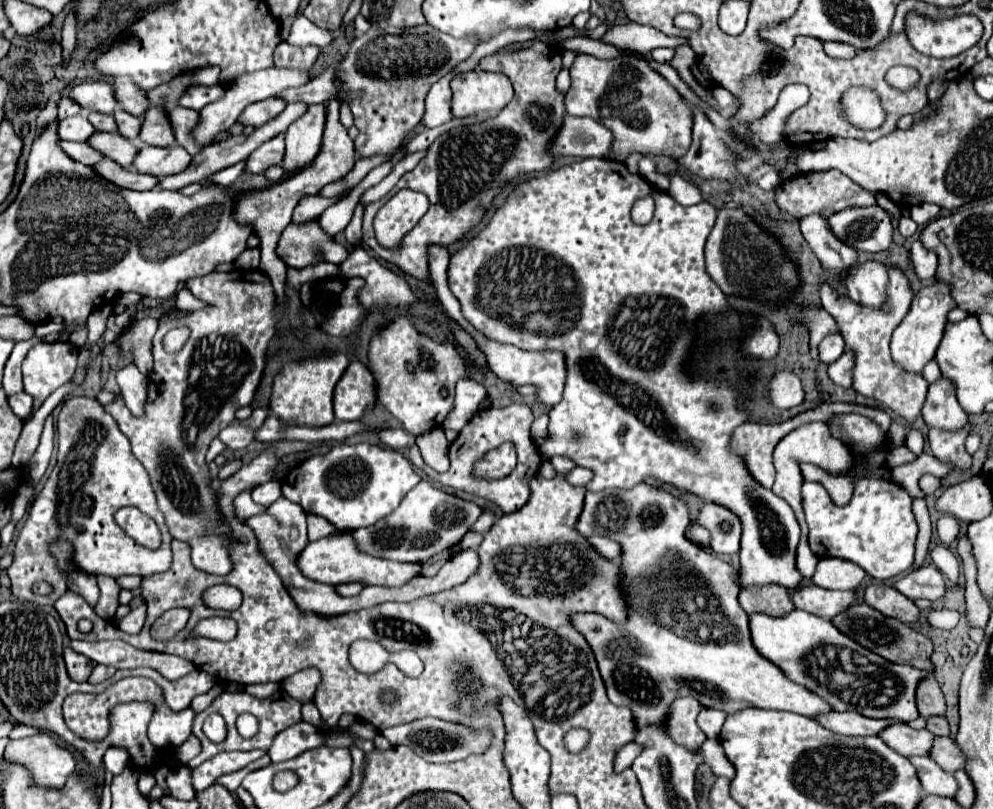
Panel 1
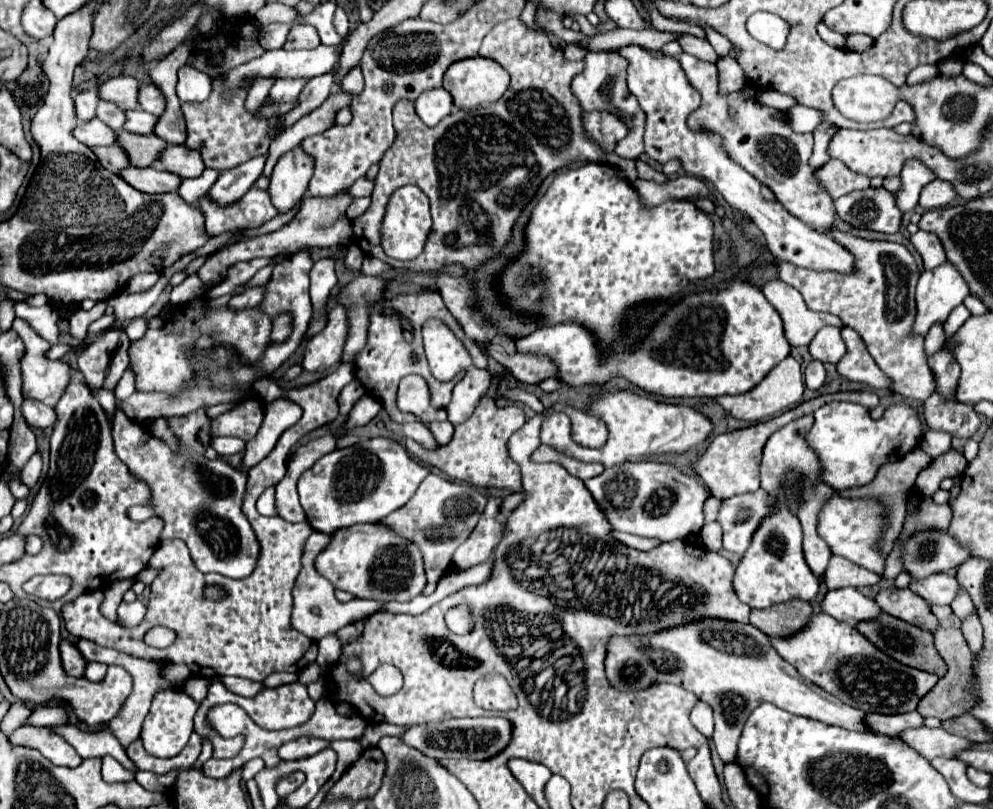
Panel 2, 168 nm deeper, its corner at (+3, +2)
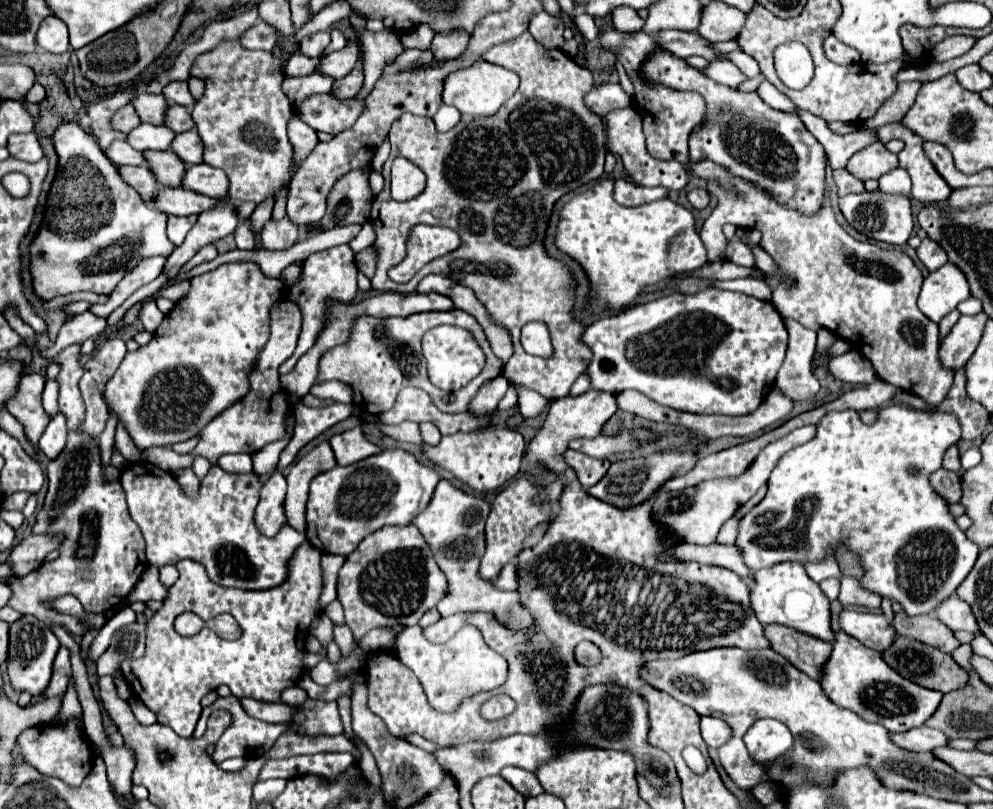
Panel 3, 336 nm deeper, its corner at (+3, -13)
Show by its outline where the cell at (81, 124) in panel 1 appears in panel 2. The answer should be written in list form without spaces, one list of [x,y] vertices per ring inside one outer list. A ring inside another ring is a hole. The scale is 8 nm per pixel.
[[[97,117],[93,121],[87,121],[83,125],[79,125],[75,129],[75,137],[89,145],[89,147],[95,147],[95,145],[115,145],[117,143],[117,133],[109,129],[109,125],[103,125],[103,121],[99,121]]]

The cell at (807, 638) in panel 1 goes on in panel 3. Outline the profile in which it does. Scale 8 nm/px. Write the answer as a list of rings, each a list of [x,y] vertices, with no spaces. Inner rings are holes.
[[[841,630],[835,632],[833,652],[823,666],[821,688],[839,708],[849,708],[863,720],[885,726],[889,732],[907,732],[915,726],[923,726],[943,698],[943,694],[937,690],[929,690],[905,680],[883,662],[877,650],[859,644],[859,640]]]

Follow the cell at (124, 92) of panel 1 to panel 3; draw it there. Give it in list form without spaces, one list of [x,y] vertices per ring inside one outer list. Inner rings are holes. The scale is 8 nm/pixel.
[[[169,104],[167,112],[165,112],[165,126],[173,132],[185,132],[193,128],[193,120],[187,108],[177,106],[177,104]]]

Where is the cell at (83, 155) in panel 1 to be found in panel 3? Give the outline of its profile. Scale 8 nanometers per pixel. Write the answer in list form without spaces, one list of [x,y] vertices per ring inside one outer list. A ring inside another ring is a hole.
[[[147,164],[143,166],[119,166],[119,176],[127,186],[131,186],[147,204],[151,204],[153,194],[157,190],[157,182]]]

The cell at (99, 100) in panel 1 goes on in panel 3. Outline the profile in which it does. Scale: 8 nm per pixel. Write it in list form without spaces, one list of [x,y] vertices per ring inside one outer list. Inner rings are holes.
[[[137,94],[137,98],[131,100],[137,116],[141,122],[149,124],[163,124],[163,108],[167,108],[167,100],[163,96],[155,94]]]

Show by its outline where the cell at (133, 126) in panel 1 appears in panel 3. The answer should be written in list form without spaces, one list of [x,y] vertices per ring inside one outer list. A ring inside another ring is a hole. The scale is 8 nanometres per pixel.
[[[139,124],[137,128],[133,128],[127,134],[127,142],[135,150],[167,150],[171,140],[173,140],[173,136],[175,134],[165,126]]]

